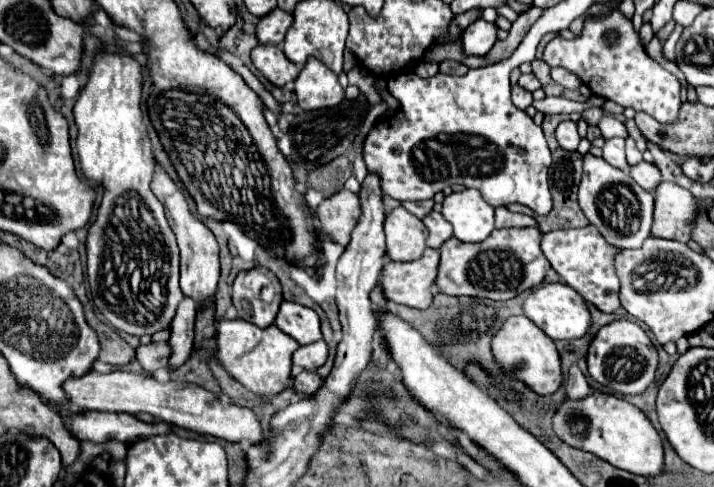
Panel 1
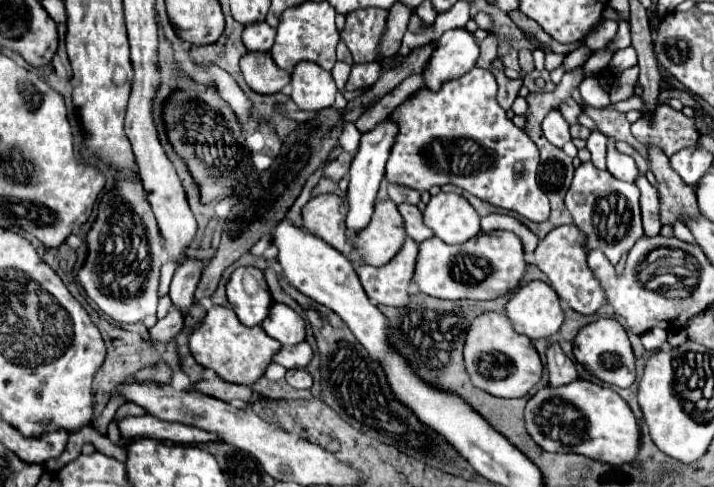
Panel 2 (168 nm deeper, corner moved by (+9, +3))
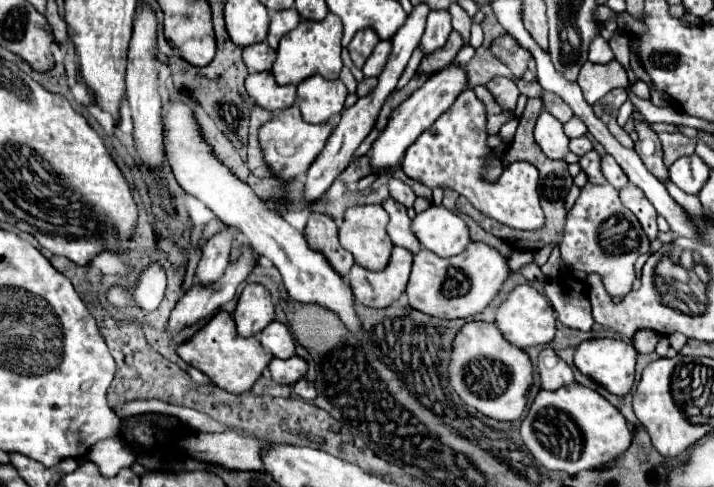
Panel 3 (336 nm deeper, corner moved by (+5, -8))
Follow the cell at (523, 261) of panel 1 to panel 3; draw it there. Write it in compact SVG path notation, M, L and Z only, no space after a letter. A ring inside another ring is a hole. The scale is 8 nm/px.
M470 242L462 254L452 258L438 258L432 252L420 250L414 256L410 282L406 286L408 304L434 318L470 318L490 304L508 274L508 260L484 242Z

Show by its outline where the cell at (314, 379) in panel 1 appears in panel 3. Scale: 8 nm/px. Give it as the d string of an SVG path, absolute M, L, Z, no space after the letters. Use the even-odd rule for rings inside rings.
M300 378L296 384L294 384L294 394L300 396L302 400L308 400L312 402L316 398L316 388L314 388L314 382L306 380L306 378Z

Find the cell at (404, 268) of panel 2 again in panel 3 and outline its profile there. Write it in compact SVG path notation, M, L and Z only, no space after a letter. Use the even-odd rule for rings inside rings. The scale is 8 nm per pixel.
M398 246L392 248L388 266L380 272L354 264L348 274L354 298L368 308L388 308L406 290L410 266L412 254Z

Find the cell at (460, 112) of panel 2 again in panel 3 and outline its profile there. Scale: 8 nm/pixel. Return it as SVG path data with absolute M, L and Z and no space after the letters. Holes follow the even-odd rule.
M464 90L454 100L454 104L428 130L424 130L418 136L418 140L406 150L402 170L408 178L412 178L432 190L434 188L456 190L458 194L466 196L470 200L470 204L474 208L478 208L482 214L486 214L510 228L516 228L516 230L540 228L544 224L544 216L542 216L542 208L540 208L540 200L538 200L538 170L526 162L514 162L508 168L504 168L498 182L490 184L490 182L482 180L486 156L490 154L490 148L486 146L486 138L488 138L488 134L486 134L486 120L484 120L484 104L480 104L480 100L474 96L474 90Z

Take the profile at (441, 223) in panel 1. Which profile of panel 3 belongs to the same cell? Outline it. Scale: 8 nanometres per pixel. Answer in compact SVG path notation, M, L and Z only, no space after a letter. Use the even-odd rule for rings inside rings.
M388 198L382 204L382 208L390 216L390 222L388 222L386 230L388 230L388 236L390 236L392 244L402 246L402 248L410 250L412 254L416 254L420 250L420 244L418 244L418 240L414 240L414 234L410 232L410 218L406 214L406 208L392 198Z

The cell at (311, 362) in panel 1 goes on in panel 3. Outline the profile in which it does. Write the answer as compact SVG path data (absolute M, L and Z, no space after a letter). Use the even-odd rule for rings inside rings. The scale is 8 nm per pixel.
M290 356L290 358L286 358L286 360L274 358L274 360L268 364L268 370L270 370L274 382L292 386L294 382L298 382L298 380L306 374L308 364L306 364L300 356Z

